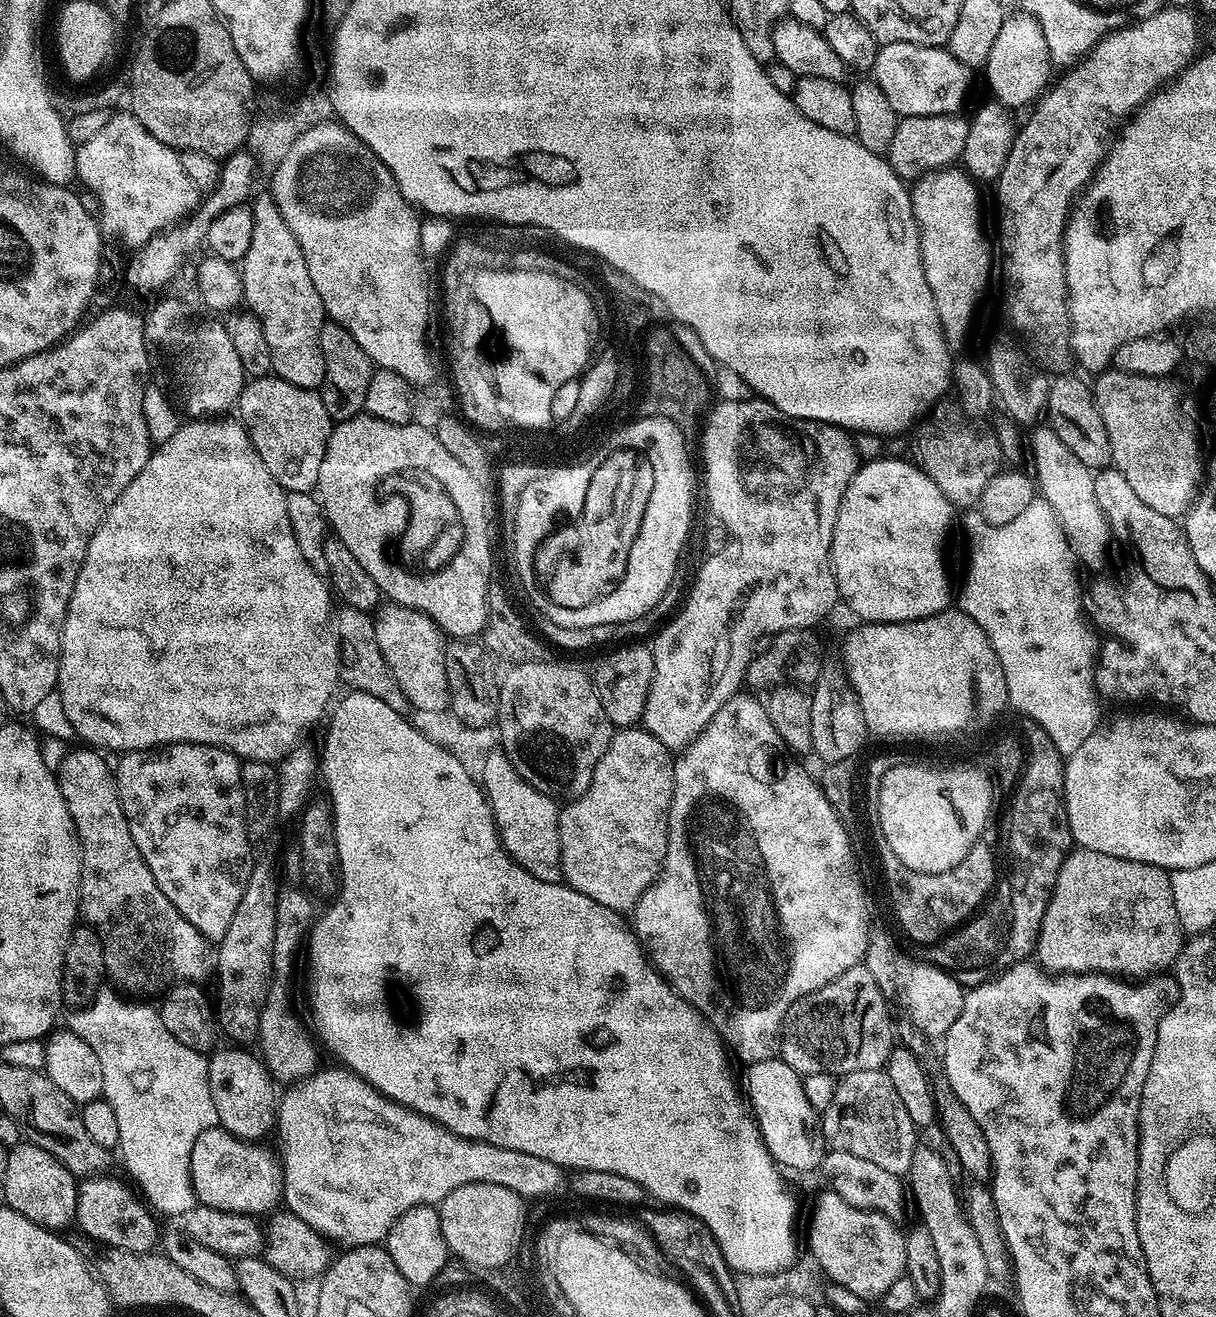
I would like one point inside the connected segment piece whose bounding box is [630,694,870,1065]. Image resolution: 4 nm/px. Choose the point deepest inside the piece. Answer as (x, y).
(754, 907)

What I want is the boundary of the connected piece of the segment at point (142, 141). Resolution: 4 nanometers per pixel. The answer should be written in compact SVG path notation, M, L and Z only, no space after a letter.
M113 114L110 122L106 122L95 138L79 144L76 148L76 175L79 183L92 188L100 203L99 215L104 215L109 226L133 246L144 244L157 232L183 220L202 199L202 194L194 182L190 182L186 170L182 170L180 152L158 142L158 138L154 138L154 134L150 134L150 130L146 130L146 126L142 126L142 122L138 122L138 118L131 114Z

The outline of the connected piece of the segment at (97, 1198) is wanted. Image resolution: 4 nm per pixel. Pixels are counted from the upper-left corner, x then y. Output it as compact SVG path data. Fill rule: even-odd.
M109 1175L93 1176L79 1185L75 1223L80 1224L81 1230L90 1239L97 1240L97 1245L131 1252L153 1251L158 1244L157 1217L150 1211L149 1205L127 1183L124 1185L112 1179Z

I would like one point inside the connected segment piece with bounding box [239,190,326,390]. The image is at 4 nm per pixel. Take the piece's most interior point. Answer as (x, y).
(278, 290)

